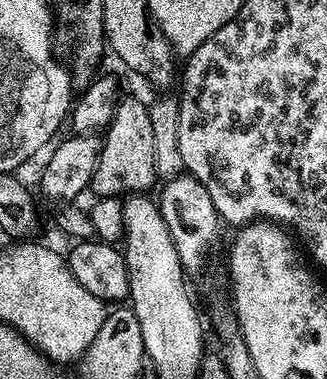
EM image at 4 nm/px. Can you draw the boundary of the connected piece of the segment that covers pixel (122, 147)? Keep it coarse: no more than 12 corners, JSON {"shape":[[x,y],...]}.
{"shape":[[122,97],[91,180],[97,197],[159,176],[148,106]]}

